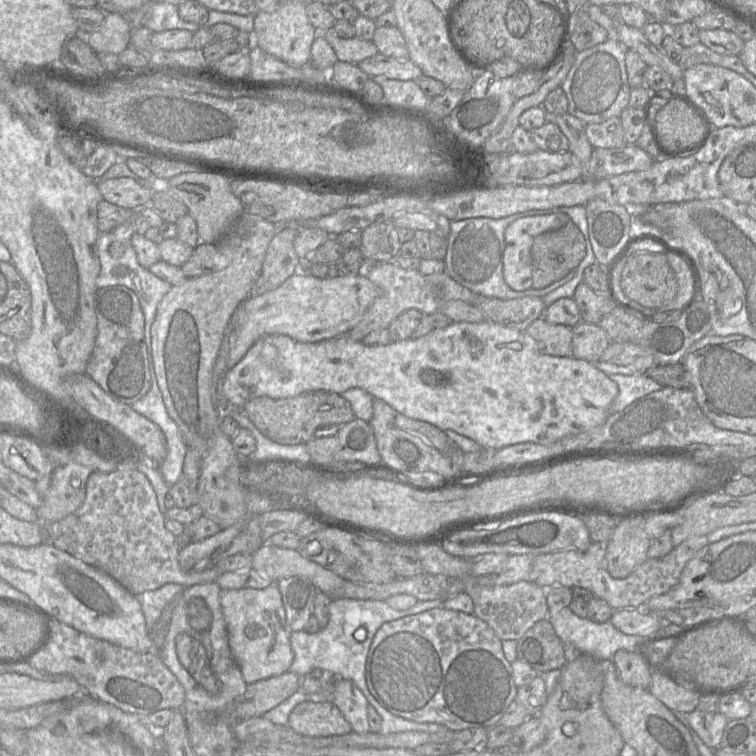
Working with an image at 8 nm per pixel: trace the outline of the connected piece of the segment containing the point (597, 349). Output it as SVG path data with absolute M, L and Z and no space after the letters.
M580 322L572 328L573 357L595 363L601 359L611 343L606 332L598 324Z

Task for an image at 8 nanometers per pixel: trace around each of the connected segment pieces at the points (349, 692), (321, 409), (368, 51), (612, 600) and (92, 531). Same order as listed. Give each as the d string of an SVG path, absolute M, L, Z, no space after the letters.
M336 679L331 702L339 708L353 731L358 733L370 731L367 712L369 702L351 680Z
M311 391L291 398L256 397L245 403L244 410L264 436L283 445L305 444L316 437L316 430L341 426L356 418L347 400L328 391Z
M333 27L325 32L319 32L319 34L325 37L341 62L358 64L379 53L372 41L366 41L357 37L342 39L337 35Z
M706 536L690 537L662 558L647 559L624 579L613 578L605 568L605 544L593 543L585 551L566 549L534 557L530 572L530 581L548 589L554 585L581 587L589 590L593 596L605 600L613 610L625 608L643 608L646 602L666 593L680 579L685 565L708 545Z
M120 464L111 472L96 471L88 477L82 505L74 513L46 527L45 542L104 571L134 595L155 590L167 583L187 588L215 582L221 574L216 566L195 573L187 573L181 568L177 537L165 527L164 521L165 516L159 510L156 494L147 477L134 464Z

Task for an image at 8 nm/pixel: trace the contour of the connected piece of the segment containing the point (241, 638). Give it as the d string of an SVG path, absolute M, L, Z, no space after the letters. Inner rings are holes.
M276 583L263 589L222 590L220 603L227 628L228 643L247 684L281 675L293 661L290 630Z

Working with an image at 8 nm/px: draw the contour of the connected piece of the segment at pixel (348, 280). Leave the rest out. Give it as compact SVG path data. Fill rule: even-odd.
M297 271L277 288L256 297L248 297L237 307L230 318L228 369L235 366L259 339L267 335L286 335L303 343L341 336L361 321L377 295L376 286L363 273L317 278L307 272Z

